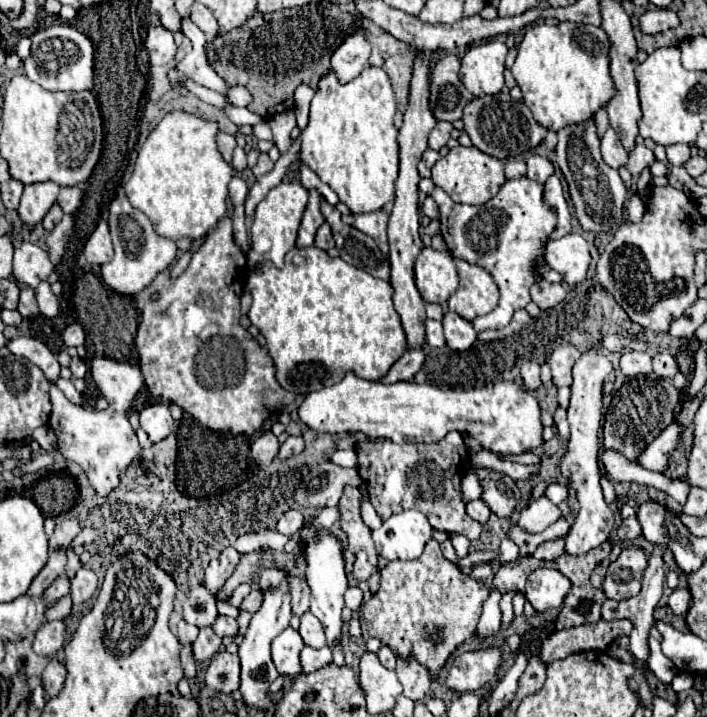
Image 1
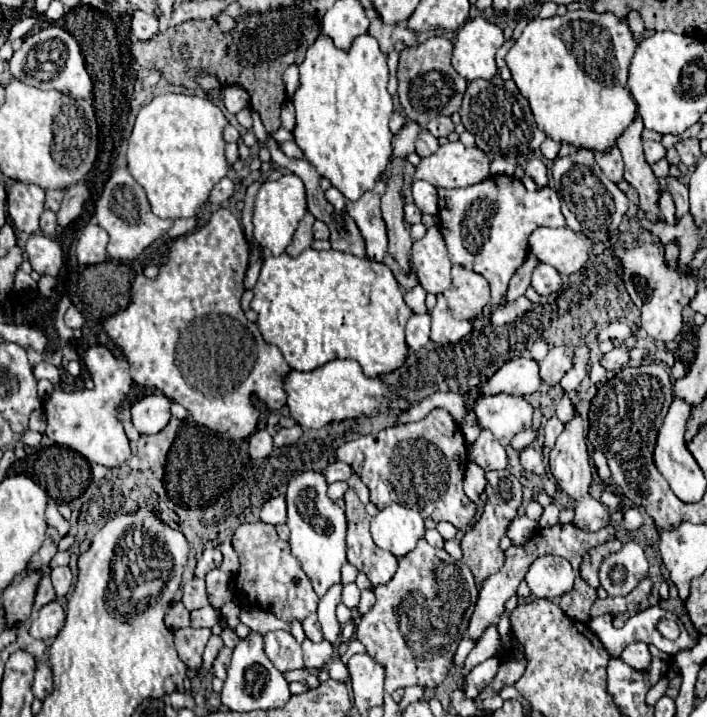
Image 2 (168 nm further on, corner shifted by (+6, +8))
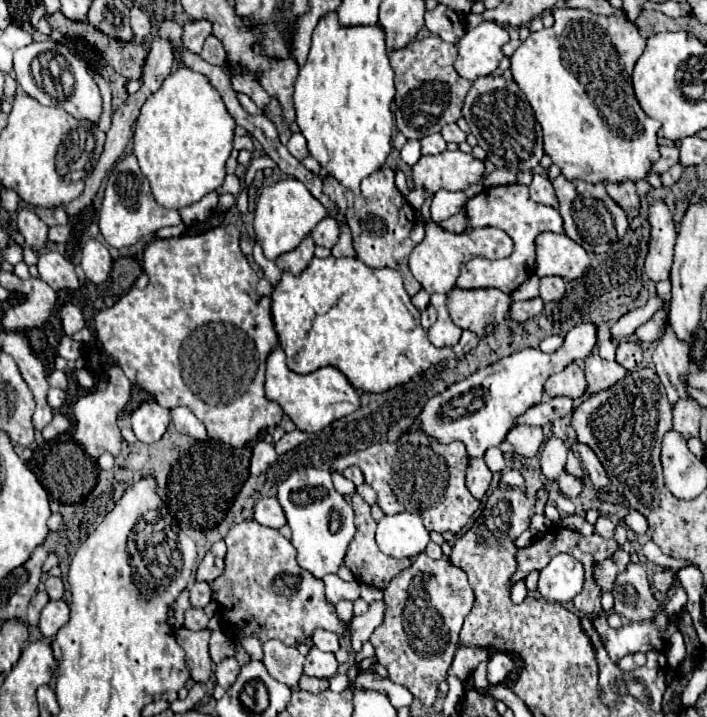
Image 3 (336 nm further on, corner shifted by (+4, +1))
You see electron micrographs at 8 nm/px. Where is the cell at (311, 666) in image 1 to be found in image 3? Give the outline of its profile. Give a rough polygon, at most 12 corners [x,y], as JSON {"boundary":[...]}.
{"boundary":[[310,649],[304,675],[334,677],[338,661],[334,653]]}

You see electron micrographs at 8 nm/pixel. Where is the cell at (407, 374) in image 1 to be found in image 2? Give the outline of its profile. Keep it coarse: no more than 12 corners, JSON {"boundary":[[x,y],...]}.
{"boundary":[[414,314],[406,324],[410,352],[430,340],[430,314]]}

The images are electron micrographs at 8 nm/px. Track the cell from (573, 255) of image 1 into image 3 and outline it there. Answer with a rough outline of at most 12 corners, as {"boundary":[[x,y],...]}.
{"boundary":[[564,233],[536,239],[536,273],[578,279],[590,267],[582,245]]}

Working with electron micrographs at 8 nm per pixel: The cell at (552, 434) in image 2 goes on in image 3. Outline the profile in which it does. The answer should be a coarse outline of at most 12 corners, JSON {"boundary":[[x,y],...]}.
{"boundary":[[550,437],[540,455],[540,469],[548,481],[564,471],[568,447]]}

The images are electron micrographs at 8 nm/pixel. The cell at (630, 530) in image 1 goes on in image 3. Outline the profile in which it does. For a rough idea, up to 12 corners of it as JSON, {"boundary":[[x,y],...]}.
{"boundary":[[630,511],[624,523],[634,533],[646,533],[646,517],[638,511]]}

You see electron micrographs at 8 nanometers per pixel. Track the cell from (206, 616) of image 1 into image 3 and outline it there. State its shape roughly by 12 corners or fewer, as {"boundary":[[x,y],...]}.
{"boundary":[[210,585],[190,587],[192,607],[204,609],[212,601]]}

